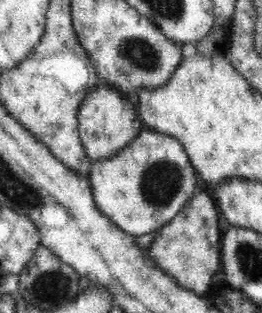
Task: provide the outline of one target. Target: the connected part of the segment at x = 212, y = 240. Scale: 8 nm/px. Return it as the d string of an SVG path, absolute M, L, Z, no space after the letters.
M205 191L194 193L178 214L159 228L152 244L146 249L146 255L154 265L177 281L179 287L199 296L207 296L213 289L212 278L221 265L219 212L211 195Z

